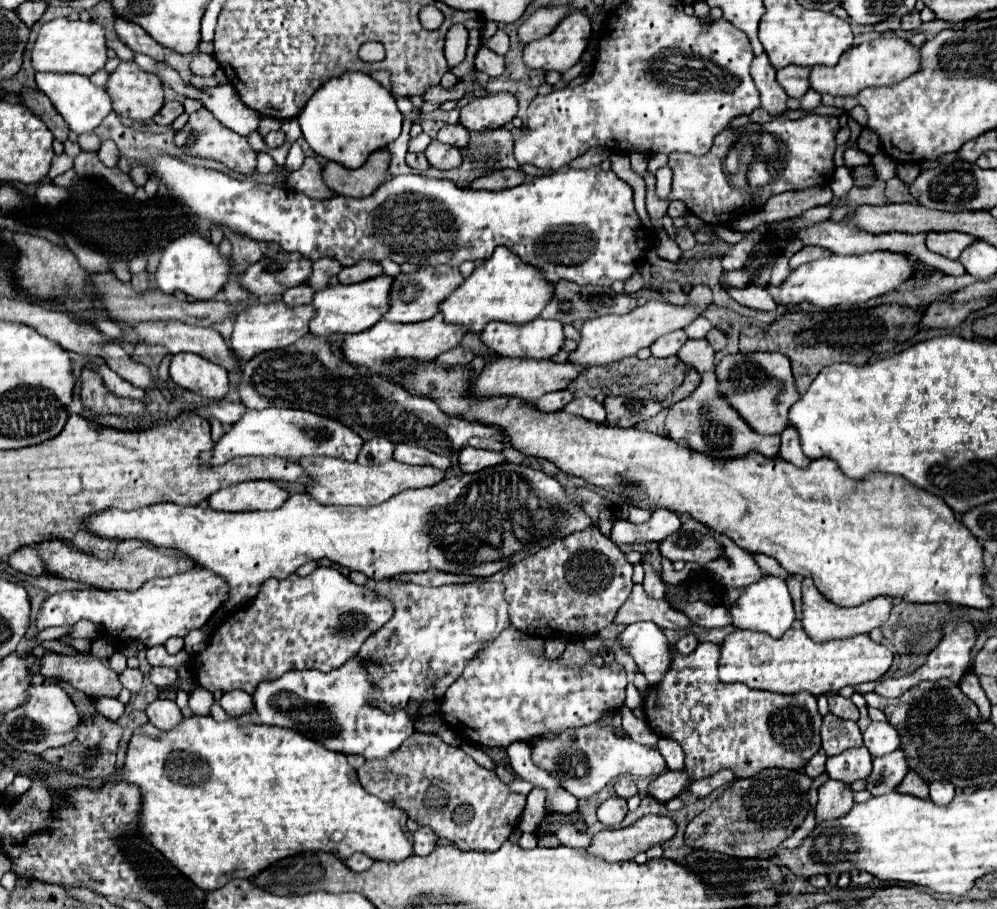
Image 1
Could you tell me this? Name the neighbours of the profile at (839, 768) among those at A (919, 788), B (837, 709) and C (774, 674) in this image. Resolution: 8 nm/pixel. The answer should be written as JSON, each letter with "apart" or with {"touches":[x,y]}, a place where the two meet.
{"A":"apart","B":"apart","C":"apart"}

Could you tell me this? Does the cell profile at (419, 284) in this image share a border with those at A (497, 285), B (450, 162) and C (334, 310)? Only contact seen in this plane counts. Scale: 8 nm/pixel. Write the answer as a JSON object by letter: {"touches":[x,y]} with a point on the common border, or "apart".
{"A":{"touches":[449,295]},"B":"apart","C":{"touches":[388,297]}}

